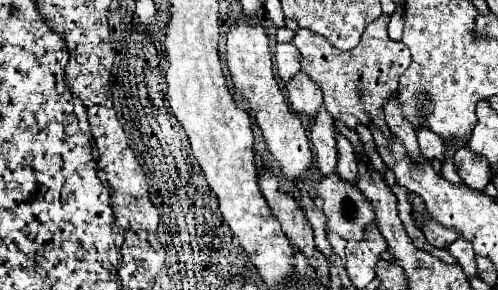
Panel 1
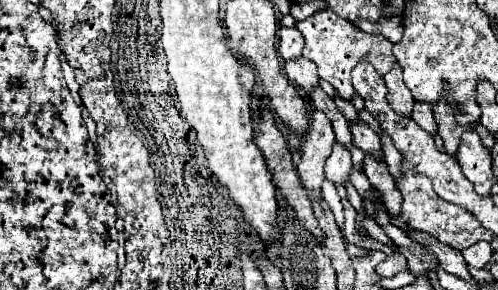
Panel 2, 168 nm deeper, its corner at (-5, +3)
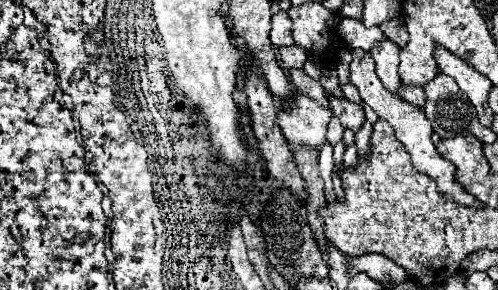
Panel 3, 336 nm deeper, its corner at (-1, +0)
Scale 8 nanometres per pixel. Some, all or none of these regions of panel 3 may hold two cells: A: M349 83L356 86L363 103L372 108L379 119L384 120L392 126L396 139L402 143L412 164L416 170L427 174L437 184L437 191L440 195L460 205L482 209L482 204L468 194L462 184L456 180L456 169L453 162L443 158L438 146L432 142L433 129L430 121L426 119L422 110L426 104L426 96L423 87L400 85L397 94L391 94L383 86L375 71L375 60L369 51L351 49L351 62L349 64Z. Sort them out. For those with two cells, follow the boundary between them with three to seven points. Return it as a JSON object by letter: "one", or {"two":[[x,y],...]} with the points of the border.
{"A":{"two":[[396,95],[399,95],[406,102],[421,110]]}}

